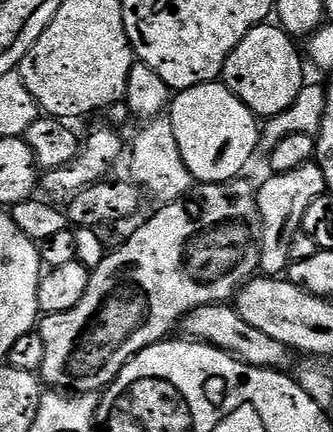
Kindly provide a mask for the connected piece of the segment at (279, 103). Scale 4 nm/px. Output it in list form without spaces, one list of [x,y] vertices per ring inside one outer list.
[[[265,22],[259,24],[254,30],[250,30],[250,34],[246,34],[246,38],[242,38],[242,42],[238,42],[238,46],[234,46],[234,50],[226,58],[222,73],[222,83],[257,118],[267,118],[282,114],[282,110],[286,110],[286,106],[292,105],[294,98],[298,98],[298,94],[304,89],[306,83],[306,77],[304,77],[304,64],[306,68],[306,60],[302,55],[301,49],[300,52],[296,49],[296,44],[297,41],[275,23]]]

